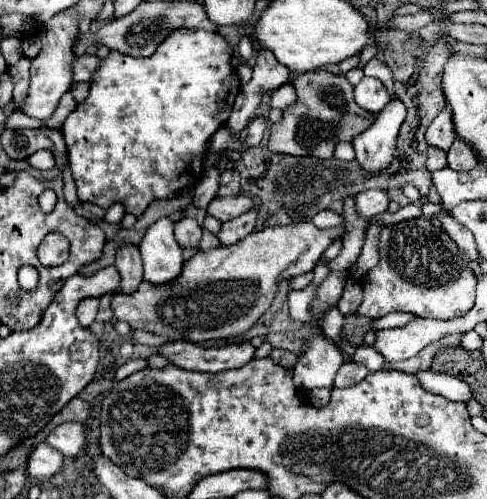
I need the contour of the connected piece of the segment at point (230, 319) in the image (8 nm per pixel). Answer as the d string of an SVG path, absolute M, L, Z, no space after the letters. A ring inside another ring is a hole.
M293 223L293 225L281 225L281 227L269 227L263 231L249 233L243 241L237 241L235 245L219 245L207 251L197 251L191 259L183 263L183 269L179 277L165 285L153 285L143 281L135 293L123 295L113 293L111 297L111 309L119 321L127 321L133 329L143 329L161 337L167 337L171 341L189 339L195 343L215 341L215 339L229 339L239 337L245 331L249 331L257 319L269 309L277 285L285 277L297 277L301 273L307 273L315 269L319 257L331 243L331 239L341 237L345 233L343 224L333 229L317 229L313 223Z

